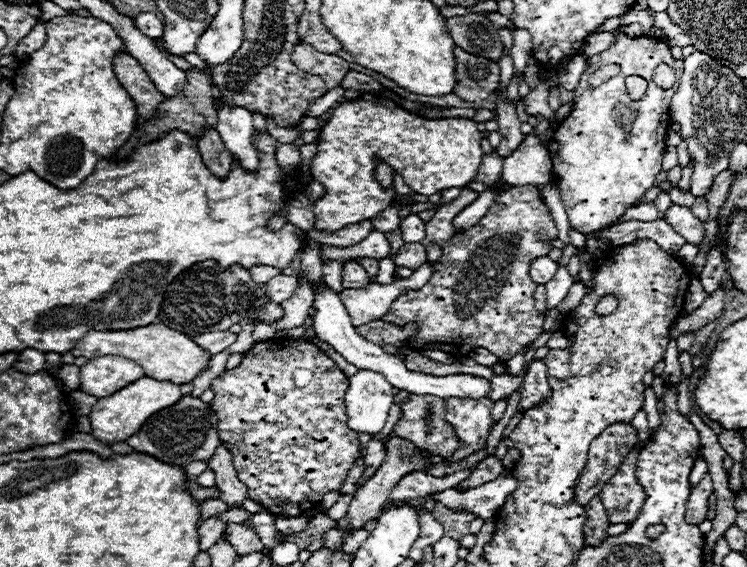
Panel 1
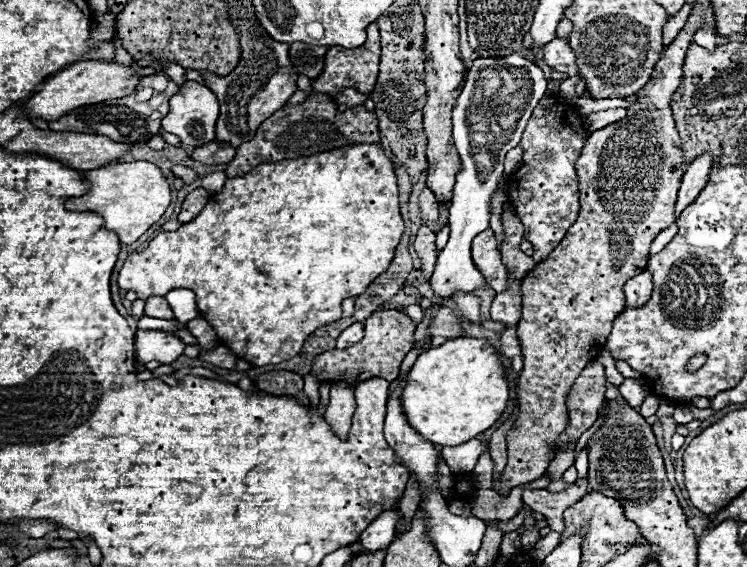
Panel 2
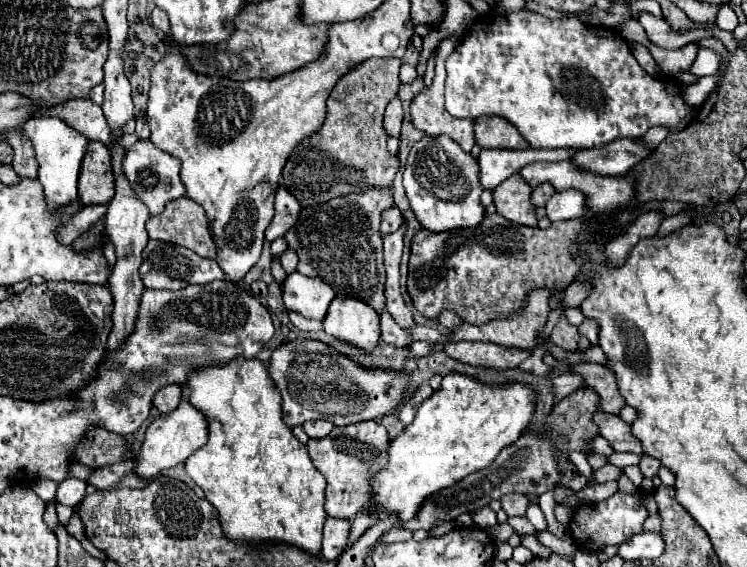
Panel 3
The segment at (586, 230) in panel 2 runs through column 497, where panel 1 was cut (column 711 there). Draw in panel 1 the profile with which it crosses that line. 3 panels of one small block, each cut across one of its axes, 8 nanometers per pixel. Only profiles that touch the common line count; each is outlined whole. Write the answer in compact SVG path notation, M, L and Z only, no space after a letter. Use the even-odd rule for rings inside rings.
M706 474L698 486L692 486L692 492L688 496L688 512L686 512L688 524L698 526L698 524L702 524L706 520L710 494L712 494L712 480Z

